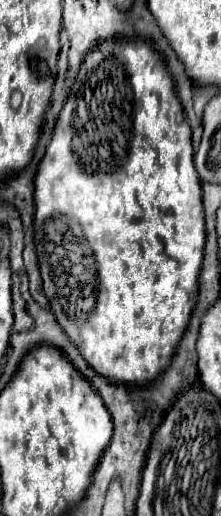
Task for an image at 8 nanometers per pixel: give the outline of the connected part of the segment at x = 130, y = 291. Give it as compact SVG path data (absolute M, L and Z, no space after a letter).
M111 38L97 44L83 60L75 84L65 100L65 106L55 122L53 138L45 148L43 160L39 162L35 176L35 248L39 270L43 278L43 292L51 304L51 312L65 330L65 334L75 342L81 356L93 366L103 378L117 384L147 384L155 380L169 364L179 344L191 312L197 302L197 278L203 260L205 246L205 216L201 202L201 182L193 164L191 128L185 120L183 106L175 94L175 82L169 74L161 52L153 50L145 40L125 40Z

